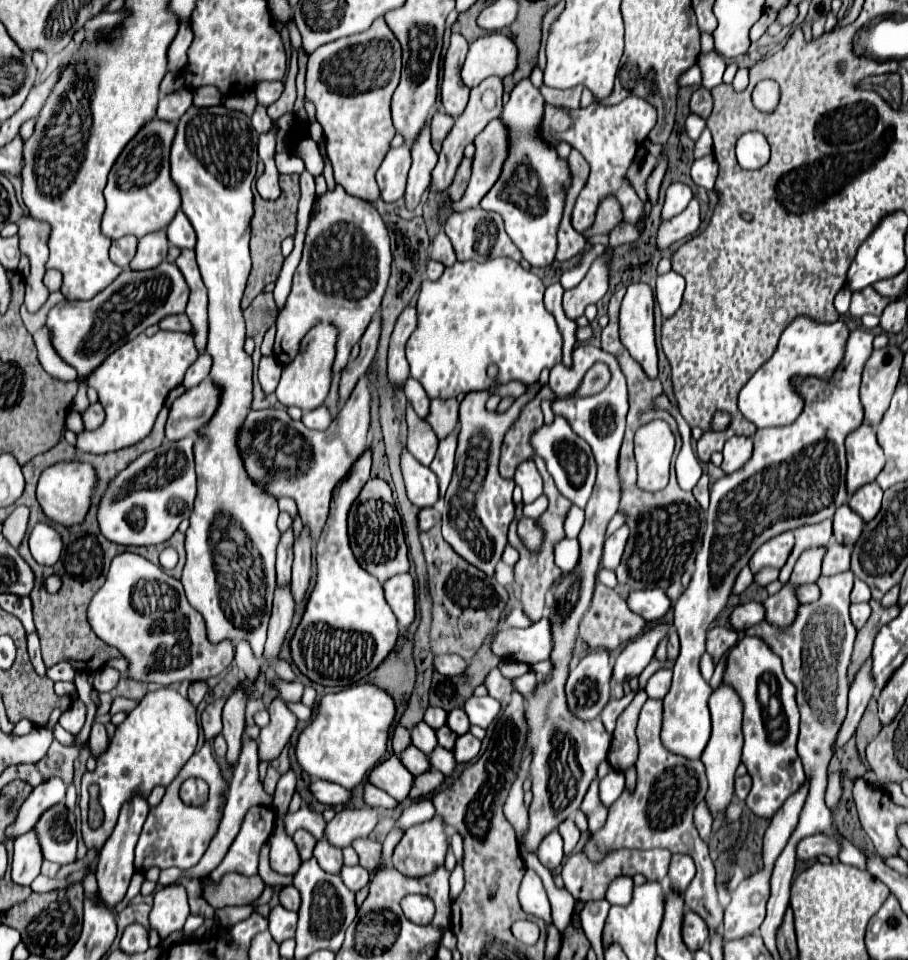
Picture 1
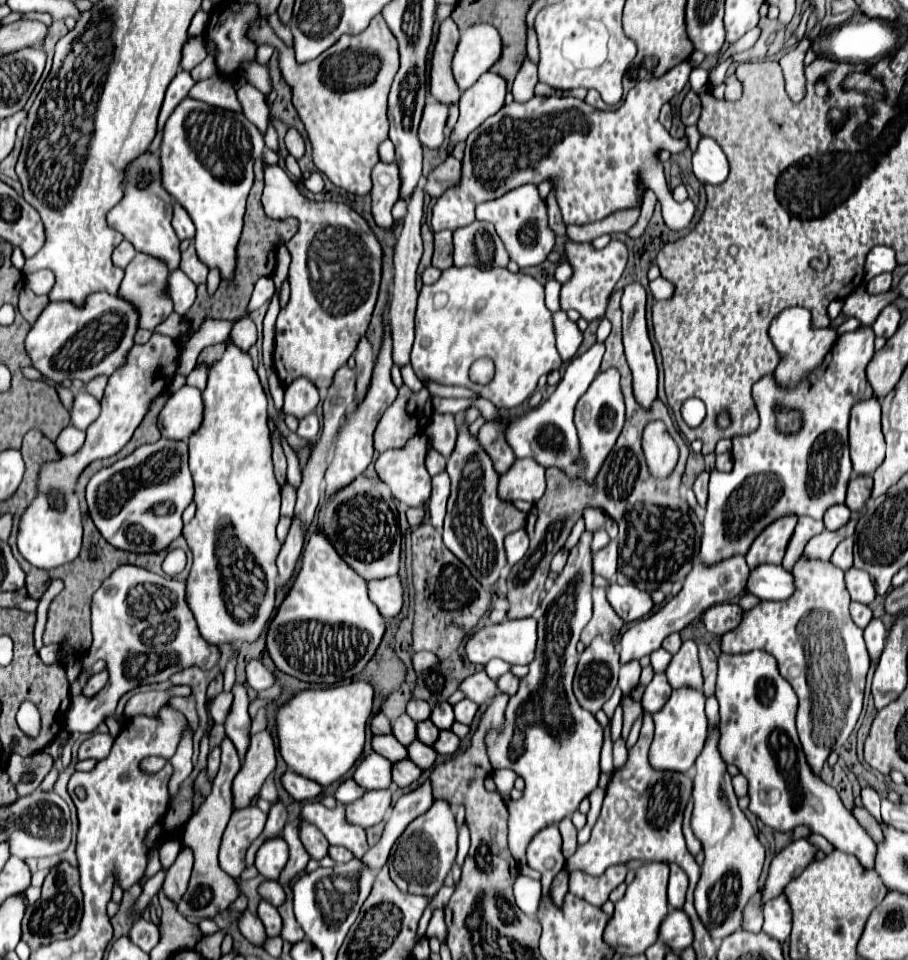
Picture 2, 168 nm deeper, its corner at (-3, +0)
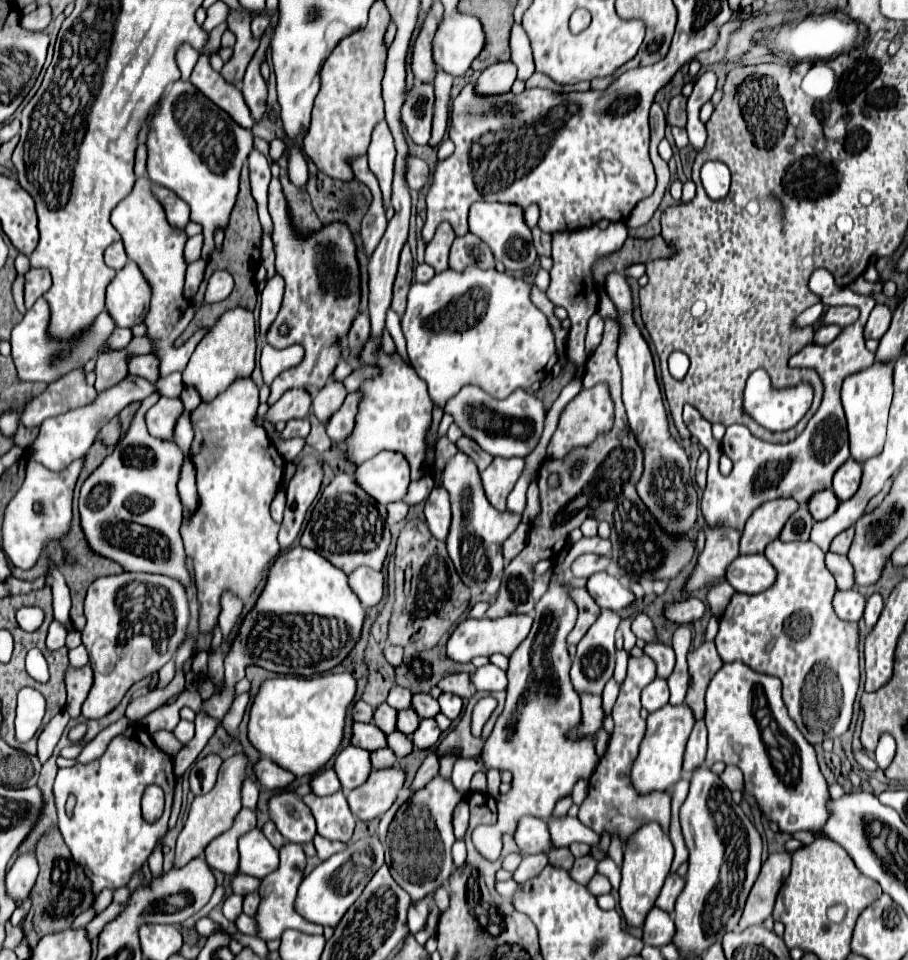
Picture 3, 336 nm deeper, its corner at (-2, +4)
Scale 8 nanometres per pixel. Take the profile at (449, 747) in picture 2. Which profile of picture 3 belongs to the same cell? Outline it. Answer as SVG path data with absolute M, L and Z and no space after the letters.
M428 718L428 720L422 720L422 722L420 722L416 734L412 734L410 738L412 738L412 742L414 742L416 748L428 750L428 748L432 748L432 746L438 744L440 736L442 736L442 730L438 728L436 720L430 720L430 718Z

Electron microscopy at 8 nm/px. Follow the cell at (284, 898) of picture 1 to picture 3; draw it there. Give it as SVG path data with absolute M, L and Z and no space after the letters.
M236 874L236 878L232 880L232 890L234 894L250 894L250 892L258 892L260 890L260 880L248 874Z

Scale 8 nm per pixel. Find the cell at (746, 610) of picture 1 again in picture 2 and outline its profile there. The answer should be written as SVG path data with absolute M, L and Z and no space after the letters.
M717 604L701 614L701 622L711 634L723 636L727 630L733 630L741 622L741 608L737 604Z

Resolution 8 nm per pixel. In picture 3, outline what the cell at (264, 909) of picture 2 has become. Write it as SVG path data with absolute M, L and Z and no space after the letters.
M256 892L256 894L248 894L248 896L244 898L244 914L256 916L258 906L260 906L260 894L258 894L258 892Z

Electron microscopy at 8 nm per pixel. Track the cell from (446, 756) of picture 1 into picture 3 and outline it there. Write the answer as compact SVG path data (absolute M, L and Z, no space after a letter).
M396 732L396 734L388 734L386 738L388 738L388 748L392 748L398 758L404 758L404 756L412 754L414 744L412 744L412 740L406 734Z

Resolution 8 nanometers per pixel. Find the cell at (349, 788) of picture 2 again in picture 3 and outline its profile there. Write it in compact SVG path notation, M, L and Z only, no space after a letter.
M328 766L320 774L316 774L310 786L312 786L312 792L318 796L330 796L330 794L336 794L338 790L342 790L342 784L340 784L336 772L332 770L332 766Z

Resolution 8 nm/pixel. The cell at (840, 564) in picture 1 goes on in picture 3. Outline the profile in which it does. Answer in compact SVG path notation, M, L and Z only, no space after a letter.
M848 528L848 530L844 530L842 534L838 534L838 536L832 540L832 544L830 544L830 552L834 552L834 554L848 554L852 536L854 536L854 528Z

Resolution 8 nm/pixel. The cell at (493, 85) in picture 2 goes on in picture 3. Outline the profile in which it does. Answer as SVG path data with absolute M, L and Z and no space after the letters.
M500 62L490 68L486 68L476 84L474 84L474 94L476 96L498 96L506 94L516 80L516 66L512 62Z

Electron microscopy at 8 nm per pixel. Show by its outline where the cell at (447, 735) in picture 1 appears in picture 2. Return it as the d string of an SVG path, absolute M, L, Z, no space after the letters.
M425 720L425 722L417 722L417 740L421 740L423 744L433 744L439 736L439 730L433 726L431 720Z

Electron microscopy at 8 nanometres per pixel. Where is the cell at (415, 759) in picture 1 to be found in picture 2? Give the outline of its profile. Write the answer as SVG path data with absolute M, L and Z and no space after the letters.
M383 734L383 736L373 736L371 738L371 748L373 752L381 754L383 758L387 758L389 762L395 760L405 760L407 758L407 750L403 744L399 744L393 734Z

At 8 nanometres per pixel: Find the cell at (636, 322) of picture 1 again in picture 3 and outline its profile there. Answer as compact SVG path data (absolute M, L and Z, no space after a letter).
M610 274L606 278L606 294L616 306L618 320L620 320L620 346L618 346L618 364L622 368L622 400L628 412L628 422L632 426L632 432L636 434L638 442L644 446L644 474L642 480L638 482L638 494L660 518L660 524L664 530L672 534L684 534L688 532L694 522L696 522L696 512L698 512L698 496L696 496L696 484L690 482L690 464L686 452L674 442L674 438L668 432L668 416L662 404L662 394L656 382L654 374L654 360L652 352L640 334L632 312L632 288L626 282L624 274Z

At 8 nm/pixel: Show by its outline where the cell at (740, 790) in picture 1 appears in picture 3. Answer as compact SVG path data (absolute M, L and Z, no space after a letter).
M726 766L726 770L720 774L720 778L730 790L742 790L742 774L736 766Z

